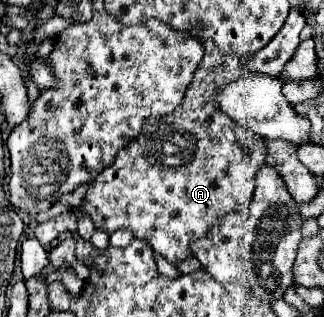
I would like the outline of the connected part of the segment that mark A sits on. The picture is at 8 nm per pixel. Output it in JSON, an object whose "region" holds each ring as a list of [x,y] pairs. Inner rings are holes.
{"region":[[[210,40],[204,42],[204,58],[198,64],[192,82],[186,88],[186,94],[178,108],[160,120],[160,124],[144,124],[136,140],[122,148],[112,166],[104,168],[90,184],[82,200],[80,210],[94,222],[96,230],[108,234],[130,228],[134,238],[140,238],[152,246],[154,252],[162,254],[170,264],[192,256],[190,242],[204,238],[208,230],[228,212],[238,210],[244,204],[250,204],[256,188],[256,172],[264,166],[266,144],[264,138],[252,134],[242,124],[234,124],[226,114],[218,112],[214,106],[214,94],[228,82],[240,78],[246,72],[246,64],[238,56],[226,56]]]}

